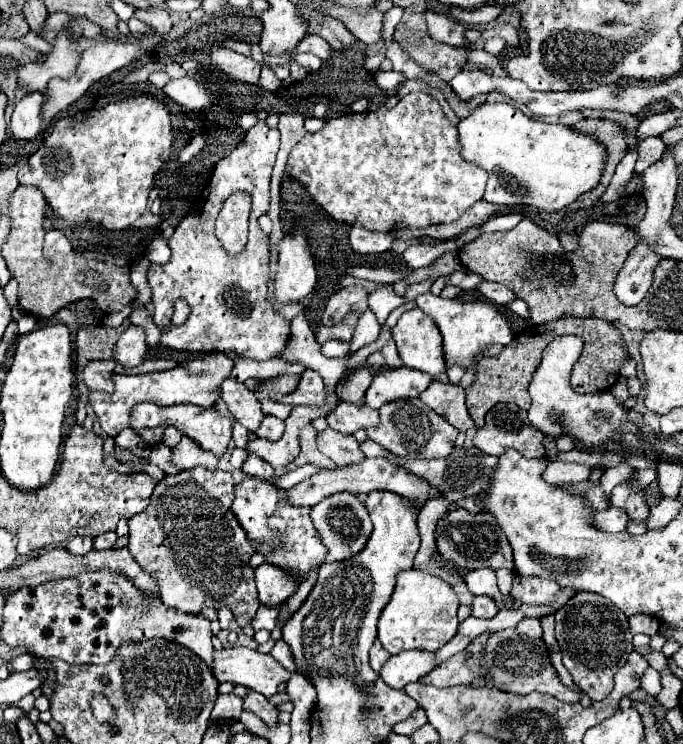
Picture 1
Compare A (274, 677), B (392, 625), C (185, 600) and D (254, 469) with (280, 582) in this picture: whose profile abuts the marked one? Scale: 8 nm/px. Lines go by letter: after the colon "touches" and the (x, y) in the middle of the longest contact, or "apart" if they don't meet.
A: apart
B: apart
C: touches (256, 588)
D: apart

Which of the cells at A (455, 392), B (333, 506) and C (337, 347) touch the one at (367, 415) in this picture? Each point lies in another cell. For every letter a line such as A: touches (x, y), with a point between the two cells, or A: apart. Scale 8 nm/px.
A: apart
B: apart
C: apart

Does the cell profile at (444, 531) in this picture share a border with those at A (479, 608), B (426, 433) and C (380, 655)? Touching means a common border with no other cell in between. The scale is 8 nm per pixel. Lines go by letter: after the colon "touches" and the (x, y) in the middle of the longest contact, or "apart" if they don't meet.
A: apart
B: apart
C: apart

